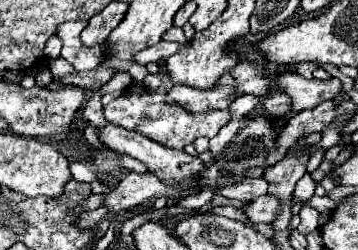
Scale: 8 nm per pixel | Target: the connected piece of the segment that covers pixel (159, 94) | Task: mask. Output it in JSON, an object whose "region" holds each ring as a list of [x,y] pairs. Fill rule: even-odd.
{"region":[[[138,83],[130,85],[128,89],[124,89],[124,93],[114,99],[112,103],[108,103],[104,107],[104,117],[106,121],[126,127],[130,131],[138,131],[142,135],[146,135],[148,139],[170,147],[170,149],[184,149],[186,145],[194,143],[194,139],[198,137],[214,137],[218,135],[218,131],[232,121],[232,111],[230,109],[210,109],[206,113],[190,113],[186,111],[182,105],[178,103],[168,103],[166,101],[166,87],[158,87],[158,89],[150,89],[150,87],[142,87]]]}

